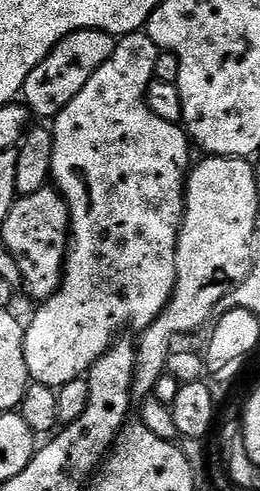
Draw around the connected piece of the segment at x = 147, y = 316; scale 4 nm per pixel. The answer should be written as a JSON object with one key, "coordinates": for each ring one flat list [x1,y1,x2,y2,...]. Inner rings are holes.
{"coordinates":[[145,32,124,34,115,43,113,56,89,76,89,84,73,96,73,100,65,109,56,114,53,119,53,152,51,175,54,189,62,194,67,201,67,211,71,217,69,223,69,249,67,259,63,262,63,281,60,282,57,292,38,307,39,311,31,318,31,323,26,323,23,331,23,347,25,348,25,364,27,376,31,382,40,382,52,388,58,388,69,384,69,380,77,380,84,377,92,364,115,345,122,330,135,330,142,332,157,320,157,316,169,304,169,300,175,291,177,280,177,244,179,243,179,225,183,223,183,199,187,192,187,175,192,169,191,150,186,129,182,125,161,120,161,116,153,116,153,112,147,103,147,86,155,78,155,65,160,56,160,49,155,41]]}

